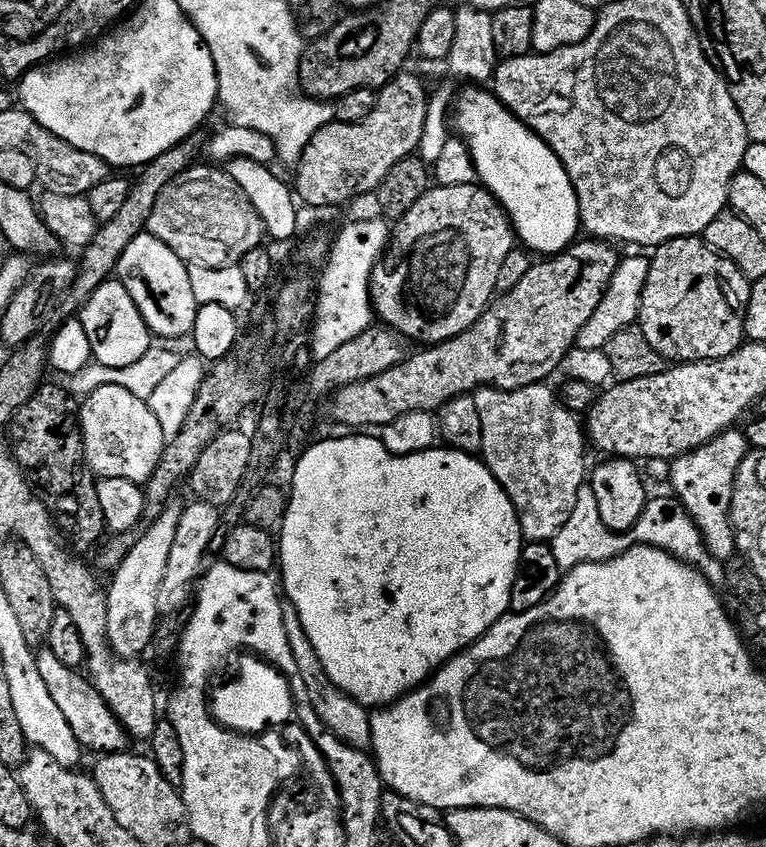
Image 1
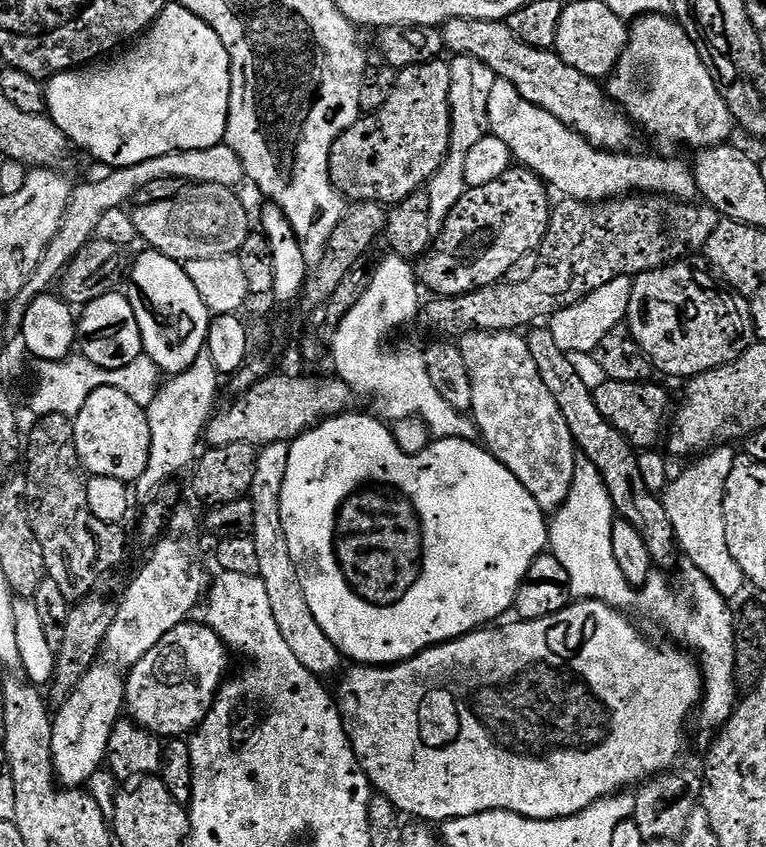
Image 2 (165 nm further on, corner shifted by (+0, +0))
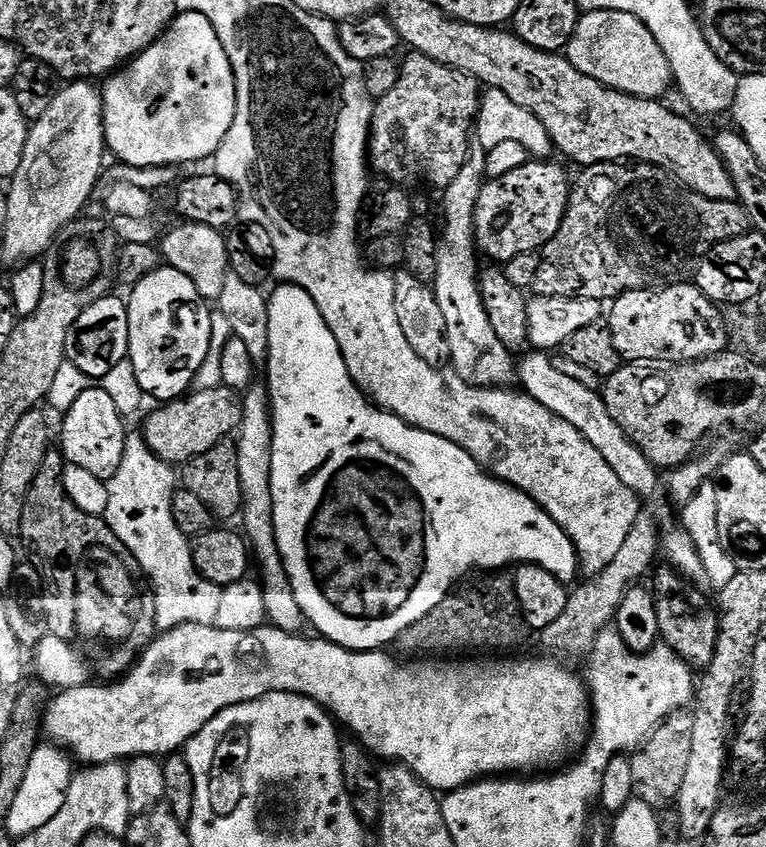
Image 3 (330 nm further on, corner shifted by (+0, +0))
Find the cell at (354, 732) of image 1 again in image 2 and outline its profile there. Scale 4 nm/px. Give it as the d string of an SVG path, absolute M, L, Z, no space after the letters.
M265 444L259 449L259 452L260 457L256 460L256 469L252 472L252 493L250 493L252 502L250 539L256 548L256 570L260 581L266 586L266 598L270 600L270 610L274 614L274 622L278 626L281 644L288 649L290 654L294 654L294 658L307 672L311 672L317 678L324 678L327 672L335 670L336 663L341 663L342 657L310 614L308 603L304 600L304 591L300 589L298 569L290 558L284 534L280 531L280 477L283 466L288 460L288 444Z

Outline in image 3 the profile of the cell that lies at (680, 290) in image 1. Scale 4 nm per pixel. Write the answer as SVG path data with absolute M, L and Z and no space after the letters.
M695 283L671 284L669 288L637 292L624 292L611 301L612 313L607 313L606 323L614 334L614 346L618 354L628 362L663 362L682 364L694 360L705 360L708 356L718 356L730 344L730 329L725 313L709 296L702 294Z

